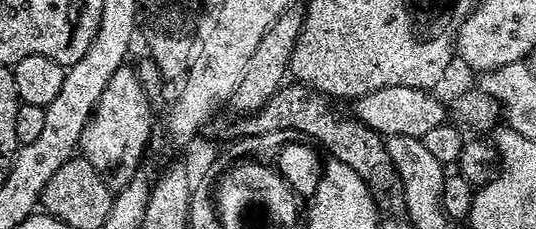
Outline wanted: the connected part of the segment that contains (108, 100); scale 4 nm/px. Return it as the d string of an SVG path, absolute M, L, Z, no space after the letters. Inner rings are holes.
M130 66L118 68L79 139L78 151L112 190L124 188L140 171L143 151L151 140L151 104L147 99L149 93L139 81L138 71Z

